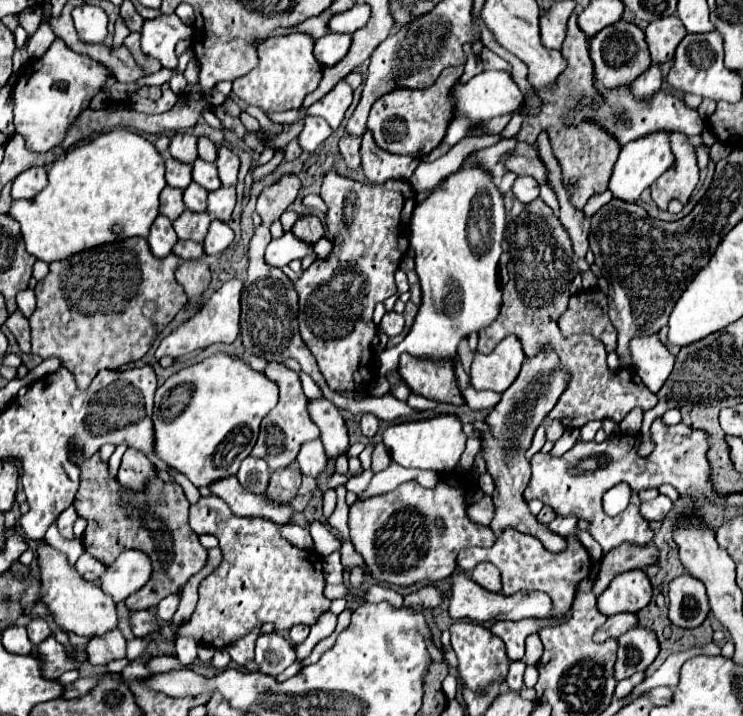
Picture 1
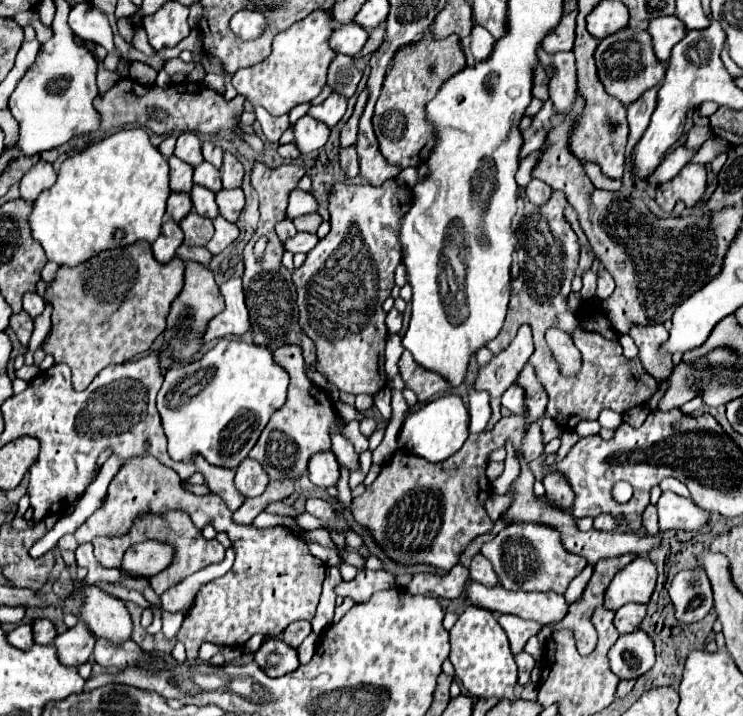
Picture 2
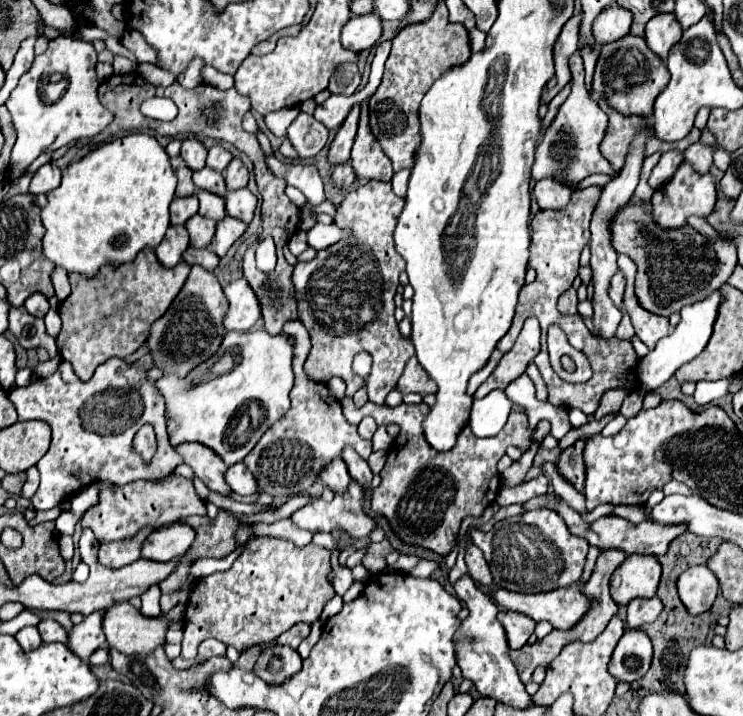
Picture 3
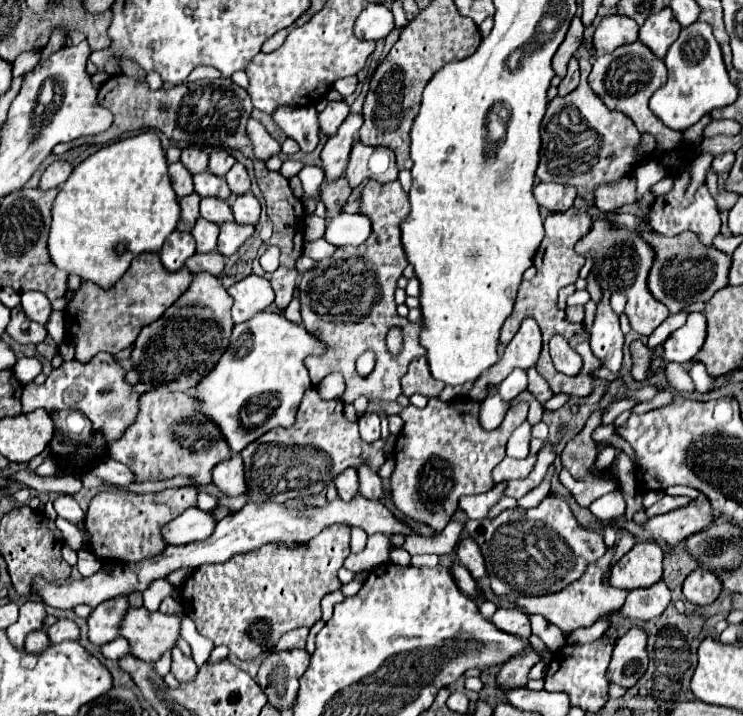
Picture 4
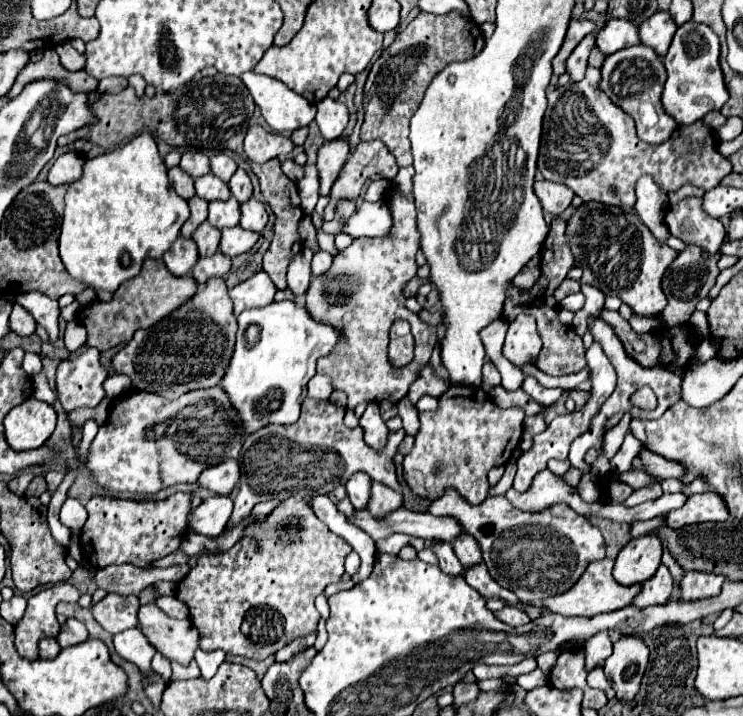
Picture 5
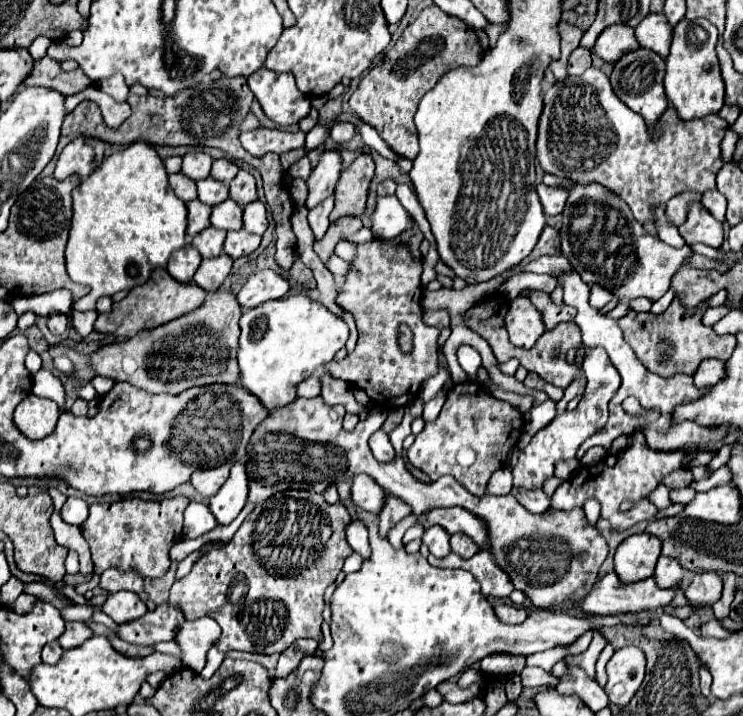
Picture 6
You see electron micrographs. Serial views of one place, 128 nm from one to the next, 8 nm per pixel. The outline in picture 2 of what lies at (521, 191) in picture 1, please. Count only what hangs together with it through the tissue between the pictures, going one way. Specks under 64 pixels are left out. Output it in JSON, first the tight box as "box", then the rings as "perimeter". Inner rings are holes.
{"box":[526,180,552,206],"perimeter":[[[532,180],[528,186],[526,186],[526,196],[528,196],[528,200],[532,202],[532,204],[536,204],[536,206],[544,206],[548,200],[550,200],[550,196],[552,196],[552,188],[548,188],[548,184],[544,184],[542,180]]]}

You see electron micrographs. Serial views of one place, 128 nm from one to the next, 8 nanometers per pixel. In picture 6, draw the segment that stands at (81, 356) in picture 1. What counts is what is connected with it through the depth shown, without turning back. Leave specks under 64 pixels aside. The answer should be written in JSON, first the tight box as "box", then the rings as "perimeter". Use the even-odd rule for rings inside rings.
{"box":[94,270,206,338],"perimeter":[[[156,270],[152,274],[152,280],[148,280],[142,286],[132,288],[130,294],[122,302],[116,302],[110,314],[98,314],[94,328],[100,332],[114,334],[114,336],[132,338],[140,330],[152,330],[152,328],[162,326],[178,316],[194,312],[196,308],[202,306],[204,296],[206,296],[206,292],[198,284],[194,284],[194,282],[180,284],[180,282],[172,280],[172,276],[168,276],[166,270]]]}

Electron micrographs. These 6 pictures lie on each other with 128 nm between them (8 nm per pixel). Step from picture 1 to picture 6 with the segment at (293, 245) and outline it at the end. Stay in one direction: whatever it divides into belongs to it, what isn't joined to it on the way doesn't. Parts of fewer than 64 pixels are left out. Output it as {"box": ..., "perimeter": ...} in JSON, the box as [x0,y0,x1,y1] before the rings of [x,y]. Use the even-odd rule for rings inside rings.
{"box":[372,196,414,240],"perimeter":[[[396,196],[378,198],[376,214],[372,216],[372,232],[374,238],[390,240],[402,234],[404,230],[414,226],[412,214],[398,202]]]}

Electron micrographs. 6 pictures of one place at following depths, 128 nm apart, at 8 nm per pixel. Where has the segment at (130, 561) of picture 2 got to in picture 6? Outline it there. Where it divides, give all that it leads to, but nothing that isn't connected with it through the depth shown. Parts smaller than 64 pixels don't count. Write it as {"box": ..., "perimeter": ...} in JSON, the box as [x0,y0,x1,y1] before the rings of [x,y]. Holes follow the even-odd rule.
{"box":[208,462,250,526],"perimeter":[[[244,462],[232,464],[230,478],[220,488],[220,492],[212,496],[212,500],[208,502],[218,524],[226,526],[240,514],[240,510],[246,506],[248,490],[250,490],[250,478],[246,472],[246,464]]]}

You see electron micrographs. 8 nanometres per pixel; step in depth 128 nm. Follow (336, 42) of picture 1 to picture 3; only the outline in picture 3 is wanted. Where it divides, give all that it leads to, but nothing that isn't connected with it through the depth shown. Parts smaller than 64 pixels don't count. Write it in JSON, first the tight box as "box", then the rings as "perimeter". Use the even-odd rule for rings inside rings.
{"box":[342,14,382,50],"perimeter":[[[364,14],[364,16],[352,16],[342,32],[342,44],[352,50],[366,50],[372,48],[382,36],[382,20],[380,16]]]}

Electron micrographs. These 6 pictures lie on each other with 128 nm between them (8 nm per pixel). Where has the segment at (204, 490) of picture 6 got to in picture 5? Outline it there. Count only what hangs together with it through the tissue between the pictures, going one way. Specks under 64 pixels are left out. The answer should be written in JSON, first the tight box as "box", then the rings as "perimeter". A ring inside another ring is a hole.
{"box":[198,460,240,494],"perimeter":[[[224,460],[218,466],[206,468],[200,478],[198,484],[206,490],[212,490],[216,494],[228,494],[238,486],[238,478],[240,478],[240,468],[236,460]]]}

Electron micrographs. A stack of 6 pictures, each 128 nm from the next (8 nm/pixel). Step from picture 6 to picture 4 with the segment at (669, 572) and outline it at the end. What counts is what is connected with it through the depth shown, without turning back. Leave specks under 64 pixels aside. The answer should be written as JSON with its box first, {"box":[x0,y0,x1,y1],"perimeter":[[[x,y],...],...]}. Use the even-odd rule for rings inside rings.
{"box":[566,580,670,645],"perimeter":[[[658,580],[656,584],[648,588],[636,588],[628,594],[624,606],[618,610],[618,614],[624,618],[638,618],[638,620],[650,620],[660,616],[670,602],[670,588],[664,580]],[[611,615],[596,621],[592,626],[579,628],[569,634],[566,639],[568,645],[583,645],[593,642],[602,636],[611,624]]]}

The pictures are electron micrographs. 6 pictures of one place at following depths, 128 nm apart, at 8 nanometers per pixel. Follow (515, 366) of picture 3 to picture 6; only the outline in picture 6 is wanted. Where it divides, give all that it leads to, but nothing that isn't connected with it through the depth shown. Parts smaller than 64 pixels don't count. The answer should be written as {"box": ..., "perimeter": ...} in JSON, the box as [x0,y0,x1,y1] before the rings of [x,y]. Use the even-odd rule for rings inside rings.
{"box":[506,300,546,348],"perimeter":[[[510,300],[506,330],[514,346],[532,348],[540,334],[544,334],[546,330],[542,322],[542,312],[530,300]]]}

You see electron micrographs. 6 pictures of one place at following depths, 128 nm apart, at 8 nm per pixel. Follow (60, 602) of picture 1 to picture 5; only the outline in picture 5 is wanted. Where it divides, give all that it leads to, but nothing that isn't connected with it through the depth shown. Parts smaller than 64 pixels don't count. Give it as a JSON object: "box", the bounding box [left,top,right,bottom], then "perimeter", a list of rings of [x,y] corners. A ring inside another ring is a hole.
{"box":[138,603,200,666],"perimeter":[[[155,603],[140,606],[138,620],[146,638],[166,658],[188,666],[194,660],[194,652],[200,648],[200,632],[186,620],[172,620],[156,608]]]}

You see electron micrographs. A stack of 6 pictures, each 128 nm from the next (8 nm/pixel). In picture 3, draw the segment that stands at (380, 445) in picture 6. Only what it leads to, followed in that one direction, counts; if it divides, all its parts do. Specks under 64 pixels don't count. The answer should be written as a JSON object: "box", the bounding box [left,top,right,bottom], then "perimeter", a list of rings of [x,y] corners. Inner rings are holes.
{"box":[358,418,378,440],"perimeter":[[[364,418],[364,420],[358,424],[358,434],[360,434],[362,438],[370,440],[370,438],[374,436],[376,428],[378,428],[378,424],[376,424],[376,420],[374,420],[374,418]]]}

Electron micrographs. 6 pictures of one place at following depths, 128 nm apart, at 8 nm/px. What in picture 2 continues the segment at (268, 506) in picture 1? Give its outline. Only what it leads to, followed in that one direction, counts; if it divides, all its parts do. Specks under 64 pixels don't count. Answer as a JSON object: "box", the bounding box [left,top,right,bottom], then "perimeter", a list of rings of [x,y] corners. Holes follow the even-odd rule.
{"box":[192,454,244,512],"perimeter":[[[196,454],[192,460],[196,464],[196,468],[202,472],[204,480],[206,480],[206,486],[218,494],[226,506],[234,512],[240,508],[240,504],[244,502],[244,496],[234,488],[234,470],[228,470],[228,468],[220,468],[220,466],[212,466],[204,460],[198,460],[202,458],[200,454]]]}

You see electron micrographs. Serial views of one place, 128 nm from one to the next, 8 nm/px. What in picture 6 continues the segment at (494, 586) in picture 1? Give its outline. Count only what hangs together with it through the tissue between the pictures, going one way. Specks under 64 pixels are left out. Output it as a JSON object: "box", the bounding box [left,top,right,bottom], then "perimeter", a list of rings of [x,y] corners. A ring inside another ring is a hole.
{"box":[450,532,478,558],"perimeter":[[[456,532],[450,536],[450,548],[452,548],[452,552],[456,552],[462,558],[472,558],[478,552],[472,538],[466,536],[464,532]]]}

